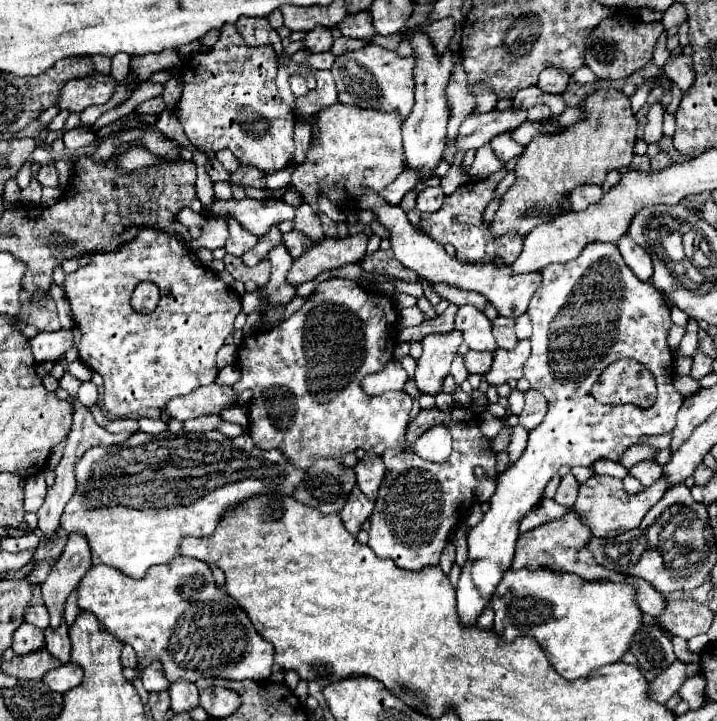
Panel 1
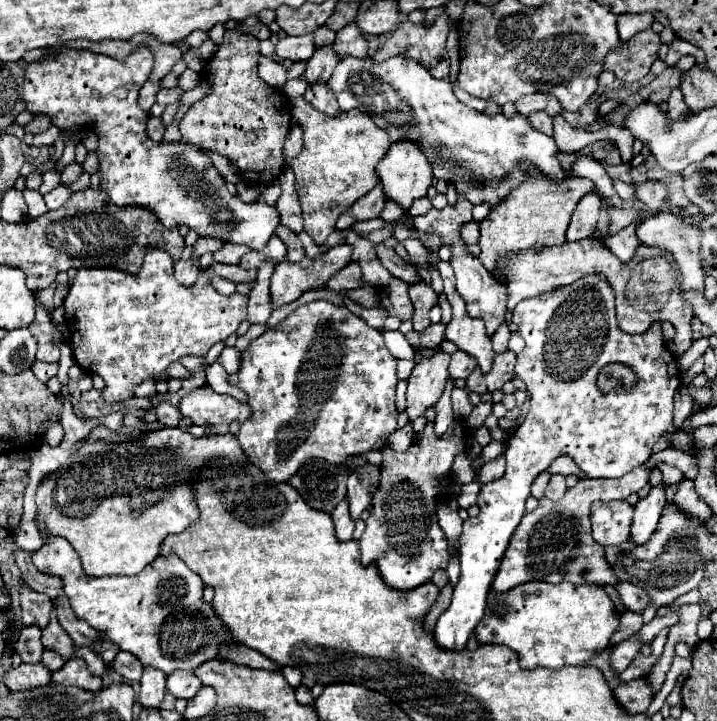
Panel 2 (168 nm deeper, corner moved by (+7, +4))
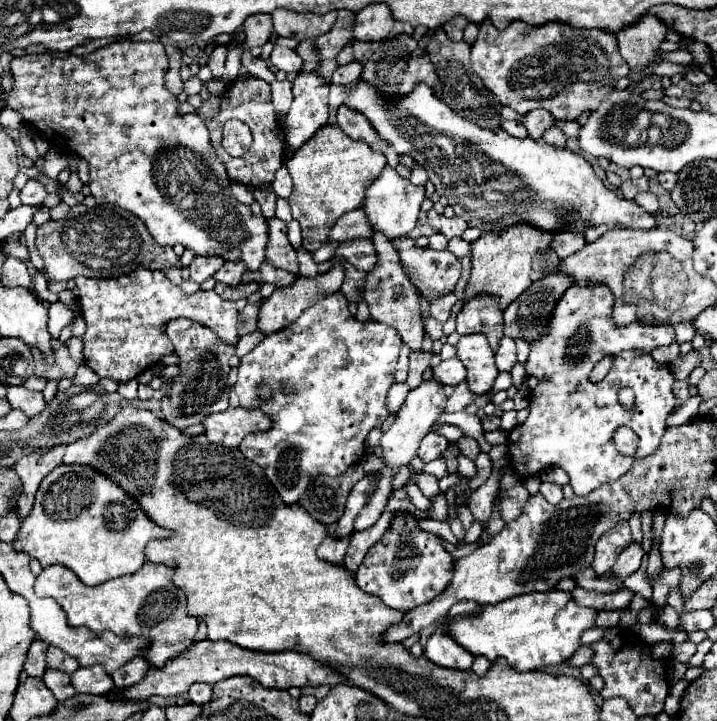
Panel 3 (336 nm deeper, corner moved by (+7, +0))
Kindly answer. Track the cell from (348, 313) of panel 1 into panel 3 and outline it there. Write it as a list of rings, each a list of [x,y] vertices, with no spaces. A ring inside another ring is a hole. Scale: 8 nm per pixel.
[[[335,292],[335,294],[327,296],[327,298],[321,298],[315,306],[311,306],[311,310],[305,310],[305,312],[301,314],[301,318],[297,318],[297,322],[293,322],[291,326],[287,326],[287,330],[283,330],[283,334],[273,334],[271,338],[263,338],[263,342],[261,342],[257,348],[253,348],[245,358],[241,358],[239,378],[237,378],[237,384],[235,384],[235,392],[237,392],[237,396],[239,396],[239,402],[241,402],[241,406],[247,408],[247,410],[257,408],[257,410],[267,412],[267,416],[271,416],[271,420],[273,420],[273,428],[267,430],[267,432],[249,434],[249,436],[241,442],[239,450],[243,452],[243,456],[245,456],[247,460],[251,460],[251,462],[257,464],[259,468],[263,468],[265,476],[267,476],[269,482],[275,486],[275,490],[279,492],[281,500],[283,500],[287,506],[297,504],[297,502],[303,498],[303,494],[305,494],[311,478],[315,478],[315,476],[319,476],[319,474],[323,474],[323,476],[333,476],[333,478],[335,478],[335,476],[341,476],[349,466],[361,462],[361,458],[363,458],[363,454],[365,454],[365,438],[367,438],[367,434],[369,434],[373,428],[379,428],[379,426],[387,420],[387,416],[389,416],[385,402],[387,402],[387,390],[389,390],[391,384],[393,384],[393,370],[395,370],[395,366],[397,366],[397,358],[399,358],[399,348],[401,348],[401,344],[403,344],[403,342],[401,342],[401,336],[399,336],[399,332],[397,332],[395,328],[391,328],[391,326],[387,326],[387,324],[379,324],[379,322],[375,322],[375,320],[371,320],[371,322],[359,322],[359,320],[355,320],[355,318],[349,314],[349,310],[347,310],[347,298],[343,296],[343,292]],[[261,384],[269,384],[269,386],[273,388],[273,398],[271,398],[269,402],[263,402],[263,400],[259,398],[259,386],[261,386]]]

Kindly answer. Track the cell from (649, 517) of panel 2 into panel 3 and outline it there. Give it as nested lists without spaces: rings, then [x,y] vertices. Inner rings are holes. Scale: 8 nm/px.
[[[631,542],[631,544],[623,550],[623,554],[619,554],[617,562],[615,562],[613,568],[611,568],[611,574],[623,584],[623,580],[625,580],[627,576],[631,576],[633,572],[639,570],[641,558],[643,558],[643,548],[641,548],[641,544]]]

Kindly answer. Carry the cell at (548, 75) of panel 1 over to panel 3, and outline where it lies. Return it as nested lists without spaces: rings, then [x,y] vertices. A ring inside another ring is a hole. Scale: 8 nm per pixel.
[[[535,110],[535,112],[523,116],[523,124],[529,130],[529,136],[539,140],[543,136],[543,132],[553,126],[553,118],[543,110]]]

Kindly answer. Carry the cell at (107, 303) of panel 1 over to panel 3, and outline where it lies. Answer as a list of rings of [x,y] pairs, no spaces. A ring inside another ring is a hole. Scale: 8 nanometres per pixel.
[[[139,266],[139,270],[133,270],[131,274],[121,278],[97,280],[79,276],[75,278],[75,284],[79,288],[77,302],[87,322],[87,330],[83,334],[85,364],[99,376],[127,382],[151,364],[159,362],[165,354],[173,352],[165,332],[165,324],[179,316],[205,324],[207,328],[215,330],[225,342],[237,344],[239,340],[235,334],[239,316],[235,302],[219,298],[213,290],[187,296],[181,286],[169,282],[163,272]]]

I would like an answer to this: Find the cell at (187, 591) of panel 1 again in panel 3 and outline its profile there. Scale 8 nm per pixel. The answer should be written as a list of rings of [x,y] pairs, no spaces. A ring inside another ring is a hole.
[[[145,562],[141,570],[135,574],[127,574],[95,588],[85,586],[79,578],[67,570],[65,566],[47,566],[37,576],[35,592],[39,596],[51,596],[67,614],[67,622],[71,626],[87,626],[97,634],[109,630],[113,634],[137,634],[151,638],[153,644],[147,650],[145,658],[153,666],[163,666],[167,658],[175,658],[193,644],[193,636],[197,630],[195,618],[187,618],[185,604],[181,590],[175,590],[171,578],[175,570],[165,564],[151,564]]]

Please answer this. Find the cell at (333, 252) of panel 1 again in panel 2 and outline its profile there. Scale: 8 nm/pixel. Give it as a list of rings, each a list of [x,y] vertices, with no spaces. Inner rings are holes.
[[[335,244],[319,258],[299,262],[281,262],[271,278],[271,300],[279,308],[297,300],[305,290],[325,286],[325,282],[351,260],[351,244]]]

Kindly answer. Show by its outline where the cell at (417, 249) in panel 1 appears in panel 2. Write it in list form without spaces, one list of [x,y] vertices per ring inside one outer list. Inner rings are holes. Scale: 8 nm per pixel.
[[[585,238],[579,242],[565,242],[561,246],[551,246],[543,250],[521,250],[521,252],[511,252],[503,258],[497,260],[497,274],[503,278],[501,284],[507,288],[509,302],[507,310],[513,310],[519,300],[531,298],[535,294],[547,292],[555,286],[565,286],[571,284],[585,274],[603,274],[617,296],[617,318],[619,318],[619,328],[623,332],[639,332],[639,320],[669,320],[675,328],[675,356],[681,356],[689,346],[691,346],[691,318],[693,310],[679,298],[679,282],[681,274],[677,270],[677,264],[673,260],[673,254],[667,250],[659,248],[649,248],[649,246],[639,246],[631,262],[621,262],[617,260],[607,246],[593,238]]]

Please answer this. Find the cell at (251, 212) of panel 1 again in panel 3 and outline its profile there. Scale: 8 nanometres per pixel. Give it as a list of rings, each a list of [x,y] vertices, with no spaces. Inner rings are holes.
[[[125,40],[125,42],[107,44],[107,46],[99,48],[99,50],[83,56],[81,60],[79,58],[73,58],[73,60],[69,60],[69,58],[53,58],[51,64],[47,64],[47,66],[41,66],[41,60],[43,60],[41,54],[23,54],[23,56],[11,60],[9,66],[11,66],[11,76],[13,76],[13,88],[11,88],[9,98],[7,98],[7,108],[17,110],[27,124],[37,128],[51,144],[57,144],[55,148],[71,152],[71,154],[77,154],[83,160],[87,160],[89,172],[91,172],[89,188],[91,188],[91,194],[95,196],[97,204],[115,204],[115,206],[121,206],[123,210],[127,210],[131,214],[139,216],[145,222],[149,234],[153,236],[153,240],[159,246],[171,246],[173,248],[175,244],[181,244],[181,246],[193,250],[199,256],[219,256],[219,258],[231,260],[231,262],[239,260],[239,262],[245,262],[247,270],[253,270],[253,272],[261,268],[261,264],[265,260],[265,246],[267,246],[265,218],[255,216],[249,210],[249,206],[241,204],[231,194],[231,180],[227,178],[227,170],[225,170],[223,162],[219,160],[219,156],[215,154],[215,150],[213,150],[213,146],[209,142],[209,130],[203,126],[203,120],[199,116],[179,112],[177,96],[171,94],[165,88],[165,72],[169,70],[169,60],[167,60],[167,54],[165,54],[165,48],[163,48],[161,42],[127,42]]]

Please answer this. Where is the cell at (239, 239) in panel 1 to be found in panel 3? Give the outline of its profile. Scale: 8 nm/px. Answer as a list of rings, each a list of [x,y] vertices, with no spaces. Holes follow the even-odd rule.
[[[225,262],[223,268],[215,272],[213,278],[215,278],[217,282],[225,284],[225,286],[235,288],[235,286],[241,284],[241,276],[243,276],[243,272],[245,272],[243,262]]]

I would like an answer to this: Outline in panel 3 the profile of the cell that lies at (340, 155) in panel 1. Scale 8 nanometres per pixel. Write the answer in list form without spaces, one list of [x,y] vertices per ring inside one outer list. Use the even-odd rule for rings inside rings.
[[[323,126],[323,130],[319,130],[315,134],[315,138],[311,138],[311,142],[303,144],[295,152],[295,156],[287,162],[289,174],[293,178],[293,192],[289,196],[289,204],[291,204],[293,218],[301,224],[303,248],[307,252],[315,252],[317,248],[321,248],[327,242],[327,234],[331,232],[331,228],[335,226],[339,216],[363,206],[363,194],[365,194],[367,186],[371,186],[377,180],[377,176],[381,174],[381,170],[385,166],[387,166],[387,160],[383,158],[383,154],[373,152],[365,142],[351,140],[339,126]]]

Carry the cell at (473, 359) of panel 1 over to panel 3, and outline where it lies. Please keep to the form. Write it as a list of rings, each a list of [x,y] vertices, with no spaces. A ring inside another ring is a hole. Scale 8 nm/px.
[[[457,356],[449,358],[449,360],[443,360],[439,366],[433,368],[433,378],[443,382],[443,384],[455,386],[455,384],[465,380],[465,366],[459,362]]]

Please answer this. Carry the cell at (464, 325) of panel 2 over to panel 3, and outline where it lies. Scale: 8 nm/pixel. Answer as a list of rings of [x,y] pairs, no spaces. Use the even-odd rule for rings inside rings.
[[[481,334],[461,336],[457,342],[457,356],[467,370],[467,386],[473,394],[489,394],[493,390],[493,382],[499,374],[493,358],[493,350]]]

